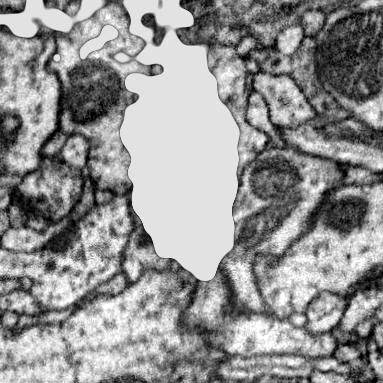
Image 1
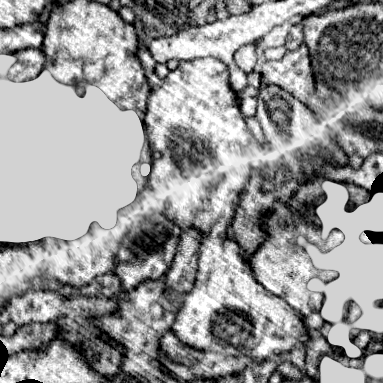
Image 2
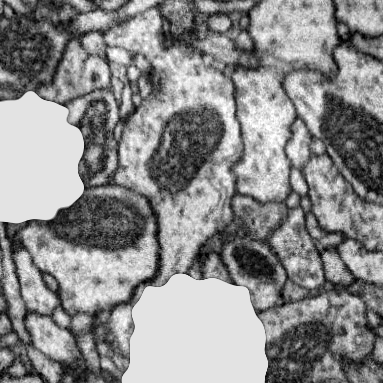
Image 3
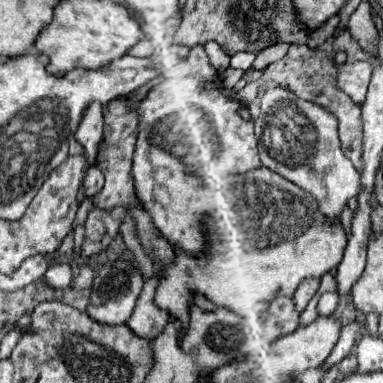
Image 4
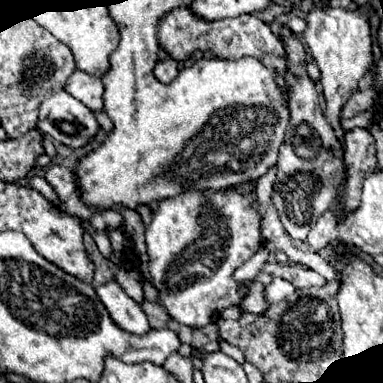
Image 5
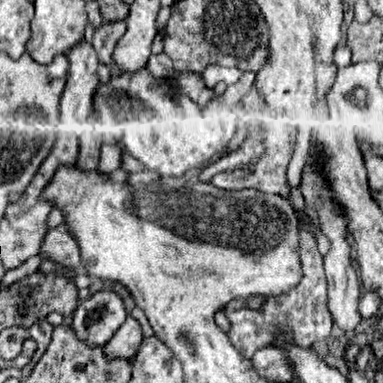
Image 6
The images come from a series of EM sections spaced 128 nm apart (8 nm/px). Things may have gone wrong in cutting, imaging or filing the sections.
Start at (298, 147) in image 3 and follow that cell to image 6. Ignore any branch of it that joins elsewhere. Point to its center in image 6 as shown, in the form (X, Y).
(77, 101)

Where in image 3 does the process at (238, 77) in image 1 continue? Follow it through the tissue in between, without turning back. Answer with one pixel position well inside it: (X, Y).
(177, 148)

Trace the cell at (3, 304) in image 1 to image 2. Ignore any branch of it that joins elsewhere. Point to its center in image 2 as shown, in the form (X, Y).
(72, 314)

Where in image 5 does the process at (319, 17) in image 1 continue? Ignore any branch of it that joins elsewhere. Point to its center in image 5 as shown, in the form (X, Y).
(307, 277)

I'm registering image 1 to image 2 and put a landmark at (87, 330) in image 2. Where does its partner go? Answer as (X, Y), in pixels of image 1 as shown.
(81, 334)

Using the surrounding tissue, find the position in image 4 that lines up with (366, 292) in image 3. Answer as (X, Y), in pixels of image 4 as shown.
(20, 301)

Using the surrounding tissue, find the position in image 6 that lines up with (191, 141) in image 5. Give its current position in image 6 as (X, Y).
(218, 237)

